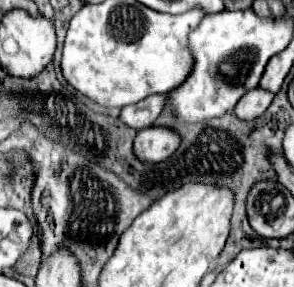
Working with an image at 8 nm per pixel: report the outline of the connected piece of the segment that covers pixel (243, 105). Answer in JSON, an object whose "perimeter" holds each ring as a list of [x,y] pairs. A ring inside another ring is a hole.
{"perimeter":[[[262,87],[250,89],[250,91],[240,99],[240,103],[234,107],[234,113],[236,113],[240,119],[260,117],[260,113],[264,113],[264,111],[268,109],[268,105],[272,103],[272,99],[274,99],[274,93],[268,93],[268,91],[262,89]]]}

